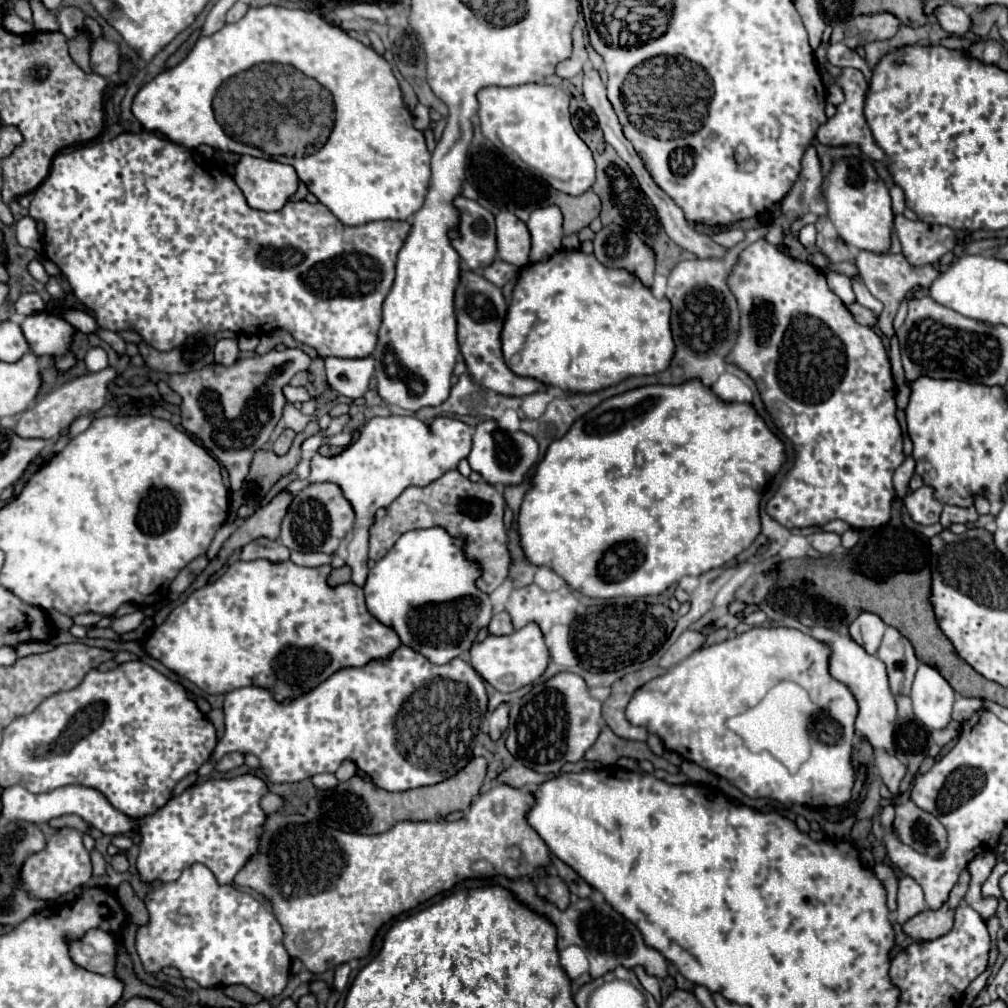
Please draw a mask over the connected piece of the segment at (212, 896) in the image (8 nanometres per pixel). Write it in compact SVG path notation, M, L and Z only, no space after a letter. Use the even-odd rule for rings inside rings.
M202 863L184 869L174 883L152 887L146 895L146 909L150 923L138 927L136 951L140 953L144 971L148 975L154 975L154 971L160 967L176 967L182 977L194 979L202 987L246 985L264 999L272 999L284 991L292 959L282 945L280 923L270 913L266 903L254 899L250 893L238 891L232 885L220 885L214 873Z

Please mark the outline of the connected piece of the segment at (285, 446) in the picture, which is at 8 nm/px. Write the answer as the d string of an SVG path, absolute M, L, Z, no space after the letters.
M286 429L286 431L276 439L276 443L274 443L272 451L274 451L276 455L284 455L284 453L290 449L290 445L292 445L294 437L296 437L296 433L294 433L292 429Z

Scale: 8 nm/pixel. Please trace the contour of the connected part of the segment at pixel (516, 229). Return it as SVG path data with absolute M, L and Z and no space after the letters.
M500 211L496 215L498 259L512 263L516 267L524 267L530 263L530 231L524 225L526 223L510 211Z

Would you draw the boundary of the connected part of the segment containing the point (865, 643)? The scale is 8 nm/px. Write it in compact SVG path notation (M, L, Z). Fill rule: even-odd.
M860 613L852 625L848 627L852 639L862 645L868 653L876 653L878 647L880 647L880 641L882 641L882 635L884 635L884 629L886 629L886 623L874 615L874 613Z

